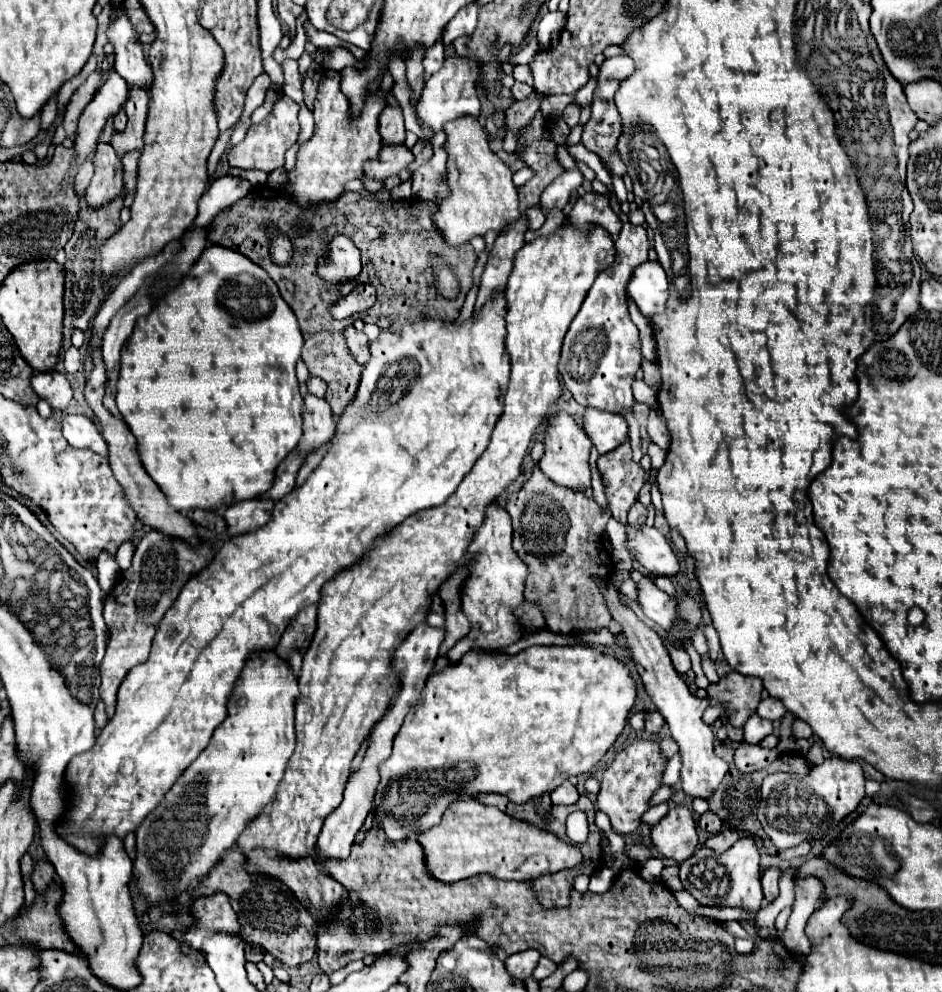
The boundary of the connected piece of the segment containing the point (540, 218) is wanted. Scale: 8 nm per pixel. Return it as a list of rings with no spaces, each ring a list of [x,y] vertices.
[[[529,207],[525,215],[527,215],[527,227],[531,231],[537,231],[545,223],[545,215],[543,215],[543,211],[539,207]]]

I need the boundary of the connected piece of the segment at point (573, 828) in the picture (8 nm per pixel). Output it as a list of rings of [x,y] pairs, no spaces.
[[[575,812],[573,820],[566,821],[566,833],[574,844],[582,844],[588,836],[588,823],[584,812]]]

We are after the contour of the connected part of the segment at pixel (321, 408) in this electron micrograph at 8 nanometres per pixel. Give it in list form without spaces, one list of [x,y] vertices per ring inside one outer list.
[[[307,395],[303,407],[303,421],[305,421],[305,433],[299,441],[299,451],[303,457],[315,453],[319,447],[323,447],[329,439],[335,435],[335,421],[331,407],[325,399],[319,399],[315,395]]]

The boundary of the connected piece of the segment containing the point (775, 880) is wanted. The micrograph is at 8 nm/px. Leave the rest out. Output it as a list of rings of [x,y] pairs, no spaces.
[[[769,867],[765,869],[763,873],[763,893],[765,893],[765,903],[771,903],[777,899],[779,895],[779,875],[781,875],[781,869],[779,867]]]

